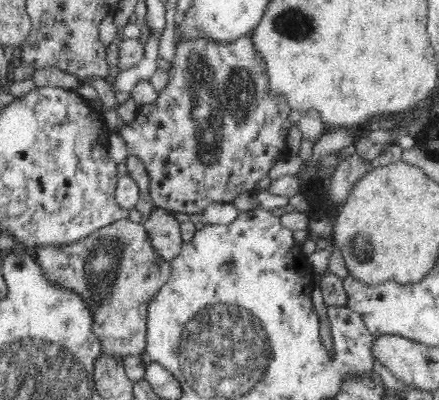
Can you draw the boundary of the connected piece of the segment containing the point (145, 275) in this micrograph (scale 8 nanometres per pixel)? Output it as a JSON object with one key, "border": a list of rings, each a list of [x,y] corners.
{"border":[[[117,219],[115,223],[99,228],[97,231],[93,231],[91,235],[88,235],[71,245],[39,246],[36,253],[36,261],[40,264],[41,271],[44,271],[44,277],[47,278],[48,281],[55,283],[57,287],[61,287],[64,290],[73,291],[88,304],[88,308],[91,310],[91,315],[93,316],[92,331],[96,338],[99,339],[102,353],[110,354],[111,356],[118,358],[125,355],[141,356],[143,353],[146,353],[146,323],[148,320],[149,302],[157,295],[157,293],[159,293],[160,289],[167,283],[169,277],[171,277],[173,264],[170,261],[163,260],[163,258],[159,256],[159,253],[154,250],[143,223],[140,222],[137,224],[129,219]]]}

